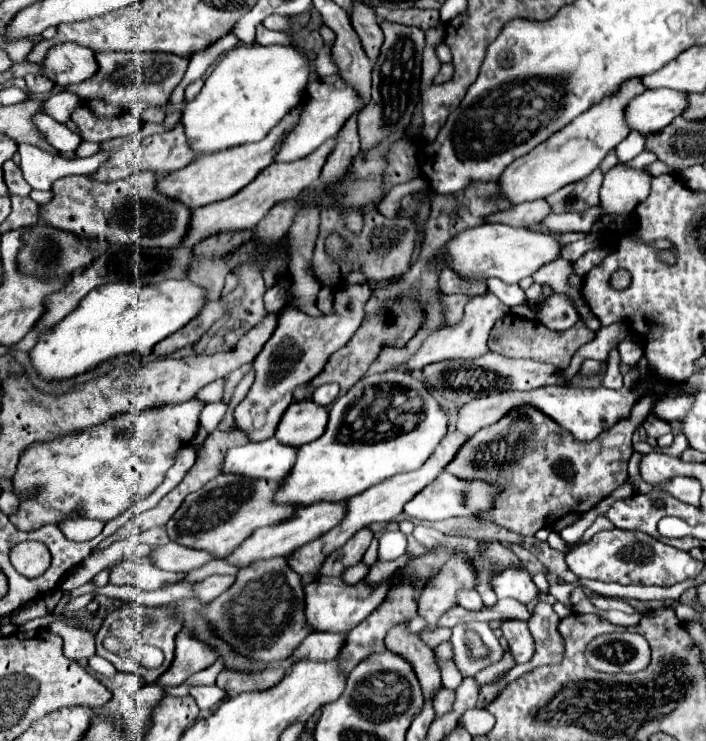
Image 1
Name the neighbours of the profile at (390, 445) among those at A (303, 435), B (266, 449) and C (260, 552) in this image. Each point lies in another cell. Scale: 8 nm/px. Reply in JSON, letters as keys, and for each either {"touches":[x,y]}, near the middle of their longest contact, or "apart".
{"A":{"touches":[321,434]},"B":{"touches":[293,464]},"C":{"touches":[322,500]}}

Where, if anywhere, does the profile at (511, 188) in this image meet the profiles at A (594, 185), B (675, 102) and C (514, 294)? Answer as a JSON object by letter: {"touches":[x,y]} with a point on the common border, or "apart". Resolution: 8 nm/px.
{"A":{"touches":[571,183]},"B":{"touches":[627,106]},"C":"apart"}

